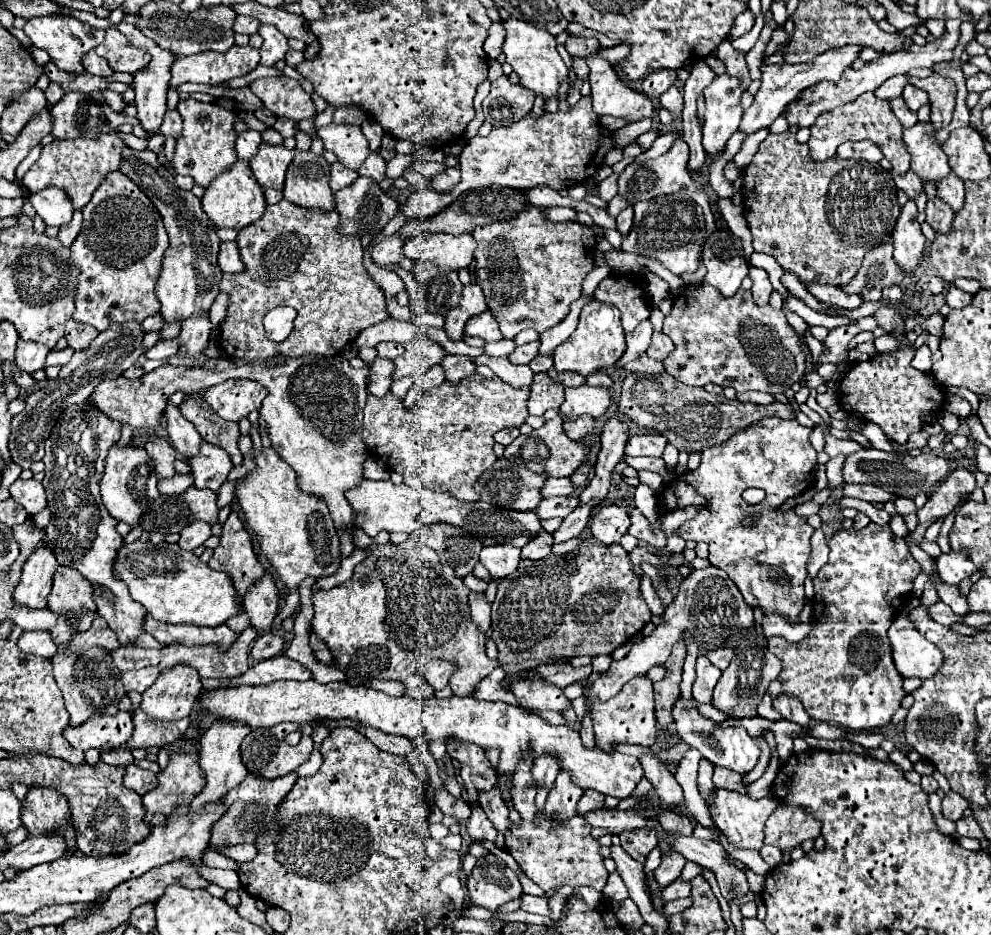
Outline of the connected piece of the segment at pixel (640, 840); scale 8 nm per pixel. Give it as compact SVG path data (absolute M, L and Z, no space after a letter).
M637 829L637 833L621 833L621 847L639 863L645 863L647 855L657 847L657 833L649 833L649 829Z

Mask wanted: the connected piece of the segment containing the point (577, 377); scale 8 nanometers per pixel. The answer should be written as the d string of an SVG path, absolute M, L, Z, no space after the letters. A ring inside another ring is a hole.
M553 367L553 369L549 369L547 373L549 373L549 377L551 377L553 381L563 383L565 387L577 387L577 385L583 385L583 383L585 383L585 375L581 375L581 373L573 373L573 371L557 373L557 369L555 369L555 367Z

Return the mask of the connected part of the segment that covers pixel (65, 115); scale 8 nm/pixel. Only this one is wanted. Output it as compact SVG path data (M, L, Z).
M101 91L91 93L65 93L65 97L51 107L53 113L53 135L57 139L75 139L75 137L95 137L99 133L115 131L123 123L133 123L133 117L115 113L103 99Z

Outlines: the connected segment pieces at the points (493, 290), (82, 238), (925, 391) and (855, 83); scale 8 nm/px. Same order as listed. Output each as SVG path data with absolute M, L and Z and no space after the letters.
M527 205L517 217L509 221L495 221L473 229L473 237L477 241L475 283L483 289L487 307L501 325L503 337L515 337L527 327L533 327L535 331L543 333L553 325L561 323L569 313L569 305L581 297L583 279L595 267L597 237L593 227L579 225L577 221L555 223L549 221L543 211L545 207Z
M113 171L81 209L83 229L71 245L73 263L79 265L79 285L73 319L105 331L111 323L143 321L159 311L155 281L167 249L163 219L147 195L121 171Z
M881 305L873 317L881 327L899 327L899 349L893 353L877 353L867 363L851 365L839 383L839 403L847 415L879 425L891 441L905 445L907 437L923 427L925 417L937 415L943 409L945 393L937 387L931 373L921 373L911 367L915 347L905 335L903 313L893 305Z
M959 19L946 20L945 35L941 35L939 39L935 39L933 43L927 43L923 47L919 45L911 45L909 49L903 49L903 51L895 51L895 53L889 53L889 55L883 55L881 59L875 59L871 63L867 63L863 69L845 69L845 77L833 85L831 81L821 81L809 89L803 91L803 99L801 101L793 101L789 103L789 111L787 111L787 121L793 125L797 123L799 127L811 127L817 119L817 115L833 109L833 107L839 107L839 105L845 105L849 101L853 101L855 97L859 97L861 93L865 91L875 91L881 83L885 83L887 79L895 77L895 75L901 75L901 73L909 73L911 69L931 69L935 63L941 63L941 61L951 61L953 59L953 49L961 37L959 33L959 27L961 27L961 21Z

